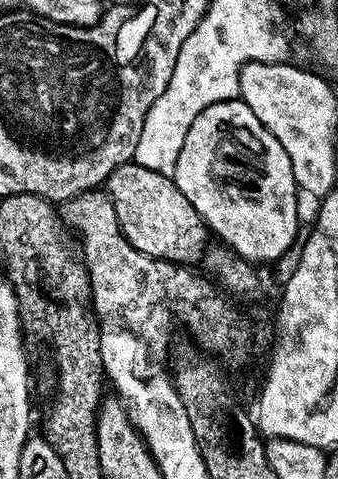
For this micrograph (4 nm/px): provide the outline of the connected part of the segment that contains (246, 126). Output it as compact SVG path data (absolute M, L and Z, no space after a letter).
M223 99L206 107L189 125L181 157L173 176L177 189L189 197L189 205L197 209L200 219L224 239L226 246L252 265L271 263L279 259L295 243L299 231L300 192L293 177L289 153L281 149L281 141L257 121L257 113L242 99Z

